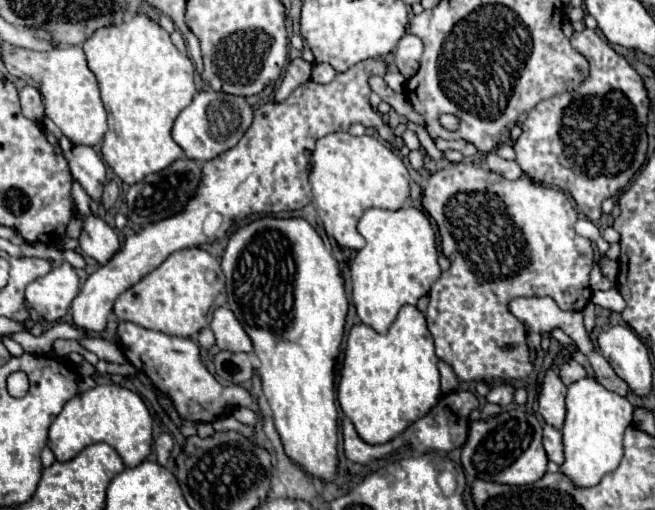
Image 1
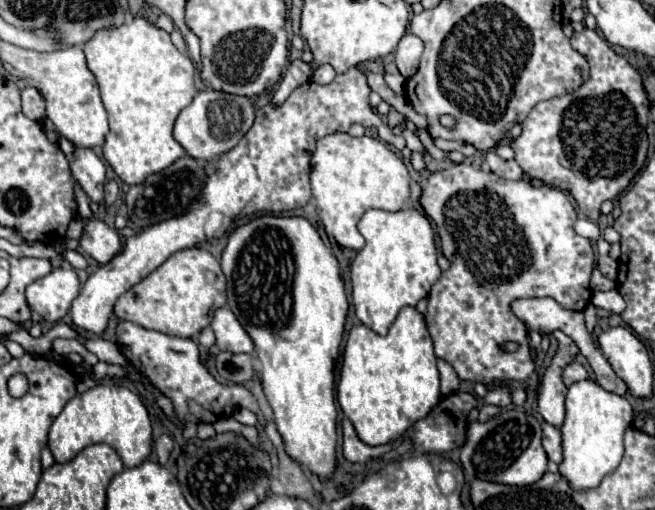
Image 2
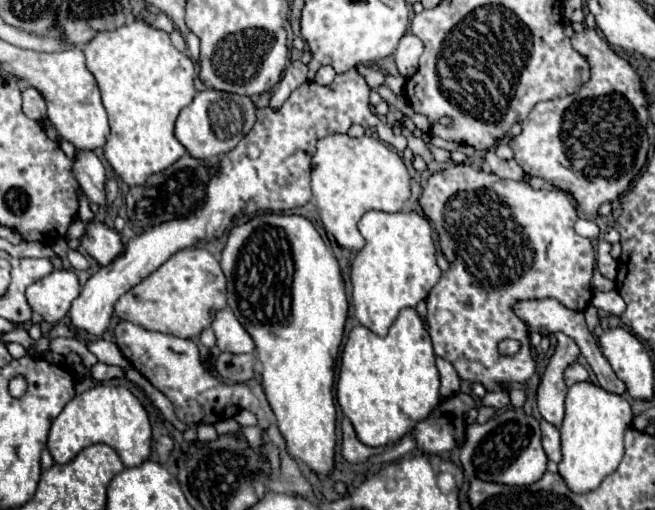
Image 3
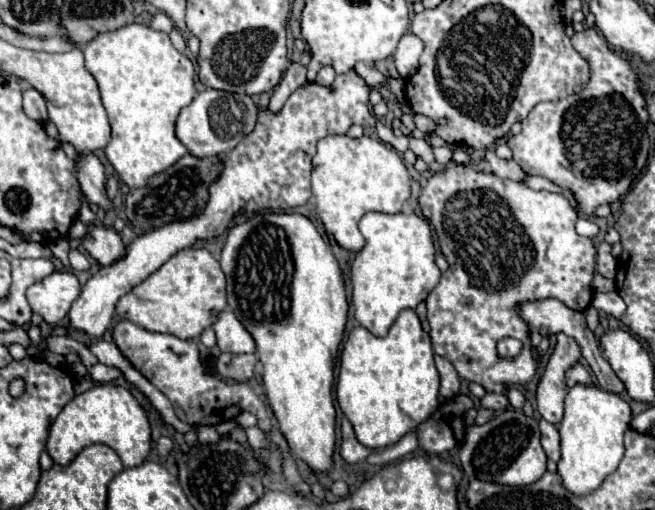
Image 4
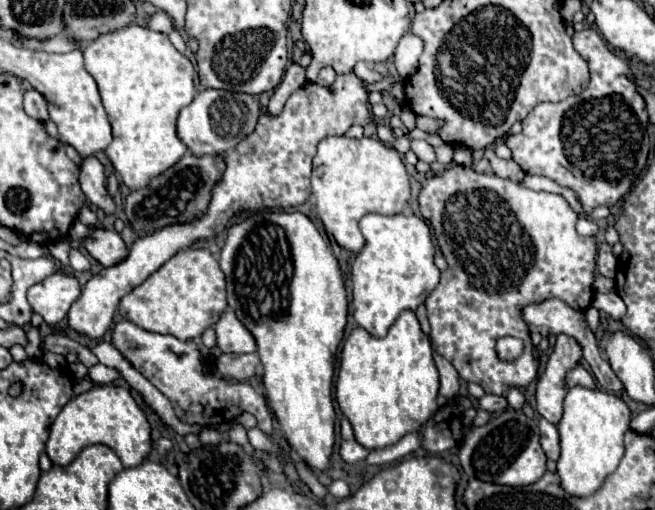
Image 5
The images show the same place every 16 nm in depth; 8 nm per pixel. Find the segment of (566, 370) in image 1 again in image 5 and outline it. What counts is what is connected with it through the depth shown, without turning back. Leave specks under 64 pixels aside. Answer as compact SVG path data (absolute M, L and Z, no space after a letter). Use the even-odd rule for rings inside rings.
M578 366L578 368L574 368L572 372L568 372L568 376L566 376L566 382L568 382L568 386L572 388L572 386L584 386L584 388L596 388L596 382L594 382L594 378L582 368L582 366Z

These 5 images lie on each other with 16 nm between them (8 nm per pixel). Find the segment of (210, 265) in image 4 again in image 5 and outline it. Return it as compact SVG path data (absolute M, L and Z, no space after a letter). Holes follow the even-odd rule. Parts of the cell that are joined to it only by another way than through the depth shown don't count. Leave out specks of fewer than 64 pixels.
M184 248L148 280L124 296L118 312L122 318L148 332L170 334L178 340L192 340L202 336L208 326L214 326L220 314L226 312L226 306L226 280L218 260L204 248Z

